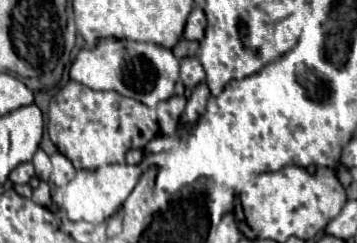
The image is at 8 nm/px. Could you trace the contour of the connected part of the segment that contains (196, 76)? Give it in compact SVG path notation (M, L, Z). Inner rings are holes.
M184 57L180 59L180 81L186 87L196 87L204 81L204 69L198 61L198 57Z

